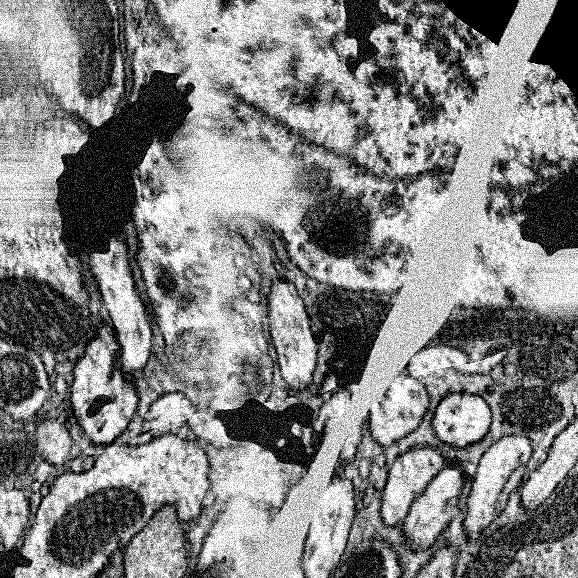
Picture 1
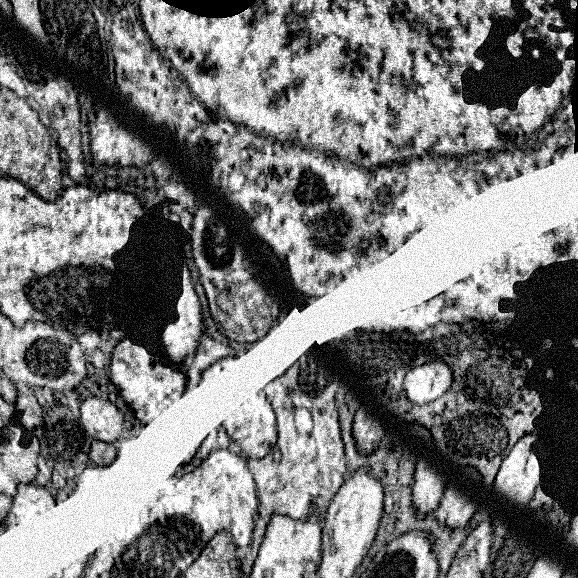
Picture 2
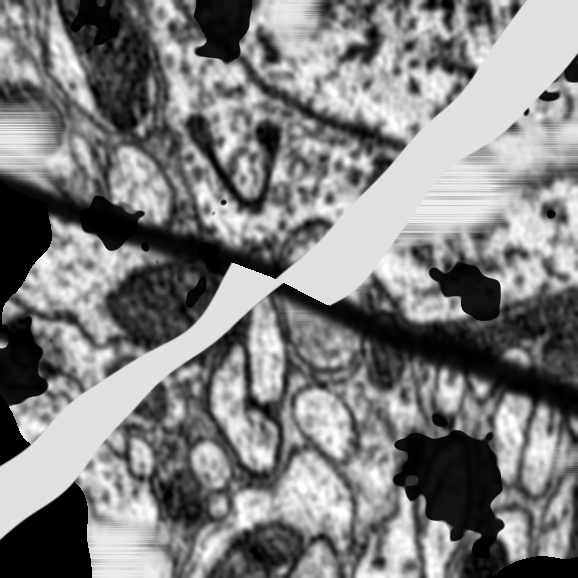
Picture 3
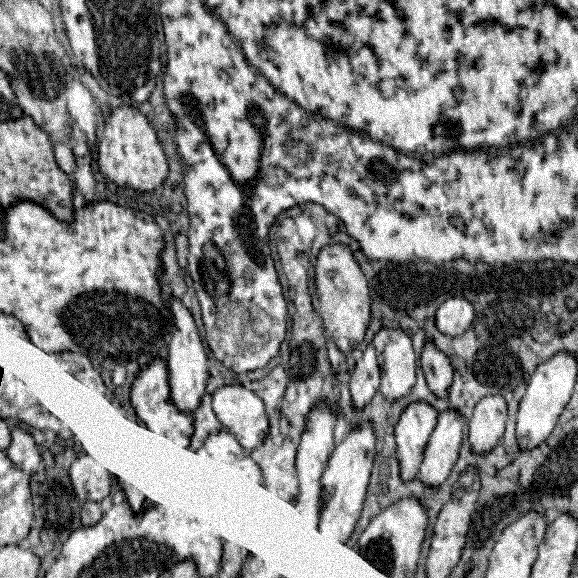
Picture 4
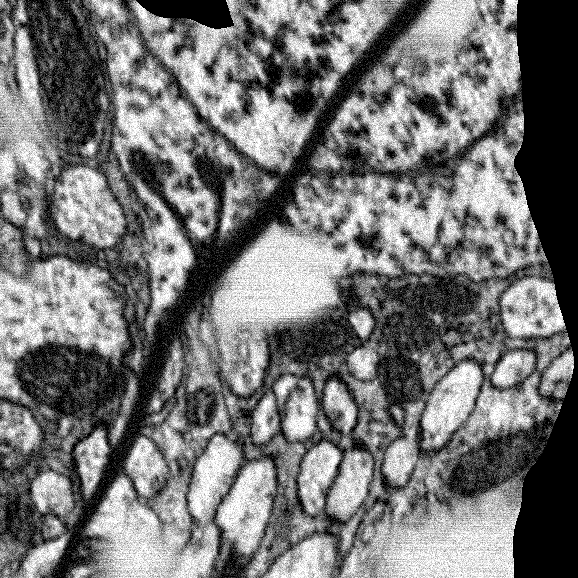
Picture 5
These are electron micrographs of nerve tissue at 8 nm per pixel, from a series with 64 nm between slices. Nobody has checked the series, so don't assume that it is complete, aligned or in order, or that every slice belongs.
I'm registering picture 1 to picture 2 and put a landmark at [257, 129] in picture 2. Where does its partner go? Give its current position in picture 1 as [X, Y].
[272, 114]

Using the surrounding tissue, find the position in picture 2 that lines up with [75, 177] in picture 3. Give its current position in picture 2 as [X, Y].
[62, 112]

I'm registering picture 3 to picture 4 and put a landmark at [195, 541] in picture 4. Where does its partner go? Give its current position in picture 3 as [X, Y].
[330, 520]

